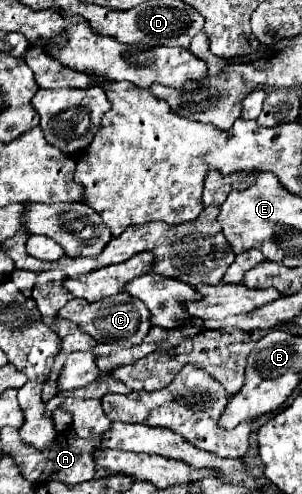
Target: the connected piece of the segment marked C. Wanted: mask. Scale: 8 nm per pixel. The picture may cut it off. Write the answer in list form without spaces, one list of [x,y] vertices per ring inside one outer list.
[[[125,292],[117,294],[113,298],[107,298],[105,302],[95,302],[95,304],[89,304],[81,298],[79,300],[73,298],[63,306],[59,316],[77,324],[83,332],[87,332],[97,342],[117,342],[117,344],[123,344],[123,346],[139,344],[151,328],[147,306],[141,300],[137,300],[137,298],[133,298]]]

